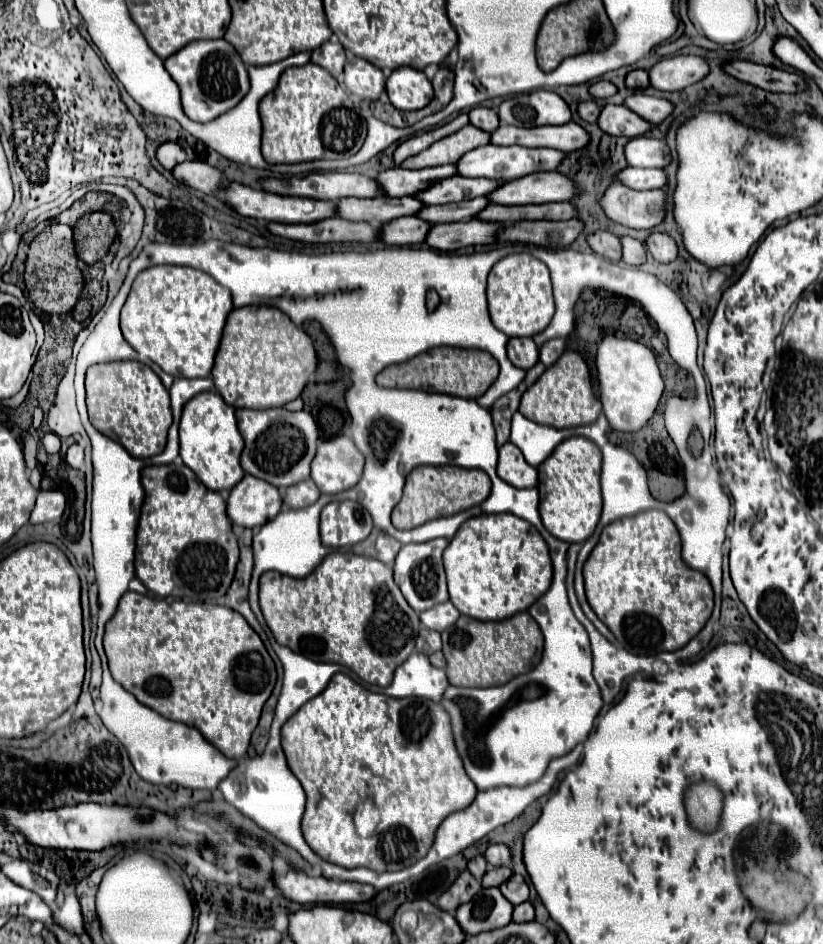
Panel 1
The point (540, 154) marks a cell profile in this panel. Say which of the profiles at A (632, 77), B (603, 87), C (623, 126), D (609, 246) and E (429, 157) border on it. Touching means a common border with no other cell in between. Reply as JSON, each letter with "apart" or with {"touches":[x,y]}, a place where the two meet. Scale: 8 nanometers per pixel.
{"A":"apart","B":"apart","C":"apart","D":"apart","E":{"touches":[471,149]}}

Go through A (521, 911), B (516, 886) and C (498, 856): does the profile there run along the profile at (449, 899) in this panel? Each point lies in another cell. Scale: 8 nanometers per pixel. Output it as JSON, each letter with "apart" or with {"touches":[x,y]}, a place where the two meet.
{"A":"apart","B":"apart","C":"apart"}

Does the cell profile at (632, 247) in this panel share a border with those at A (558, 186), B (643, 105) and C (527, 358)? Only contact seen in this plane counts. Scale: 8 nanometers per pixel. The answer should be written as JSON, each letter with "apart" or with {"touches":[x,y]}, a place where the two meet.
{"A":"apart","B":"apart","C":"apart"}

